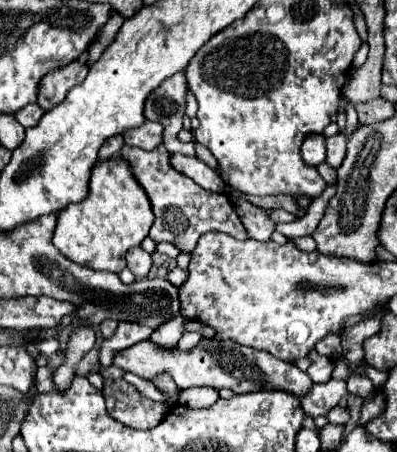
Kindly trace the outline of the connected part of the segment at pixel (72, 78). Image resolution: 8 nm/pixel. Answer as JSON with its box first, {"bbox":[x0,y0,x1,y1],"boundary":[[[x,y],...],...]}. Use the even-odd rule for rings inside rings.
{"bbox":[38,60,88,110],"boundary":[[[76,60],[70,62],[68,66],[50,72],[42,82],[40,82],[40,90],[38,90],[38,106],[42,110],[52,110],[54,106],[58,106],[70,88],[74,88],[76,84],[80,84],[88,74],[88,68],[84,62]]]}

